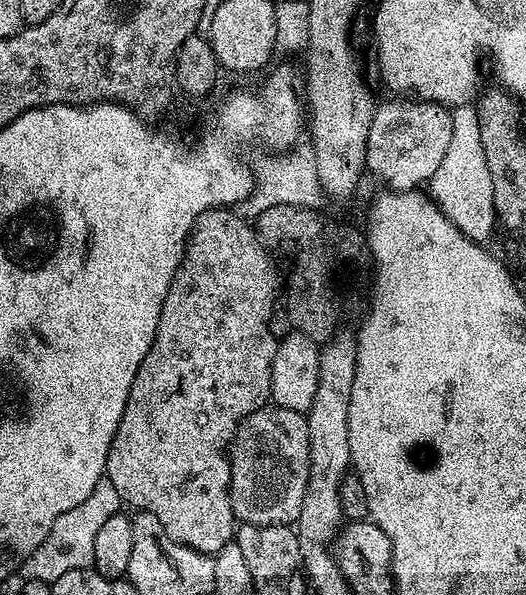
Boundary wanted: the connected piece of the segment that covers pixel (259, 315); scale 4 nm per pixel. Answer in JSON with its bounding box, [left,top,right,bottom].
[105,208,280,554]

